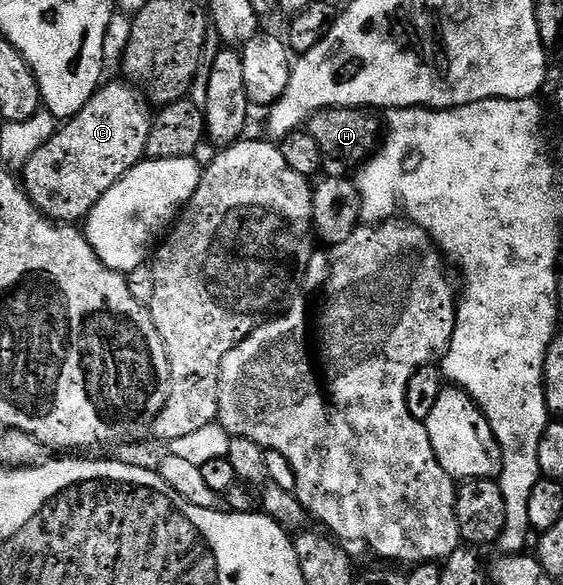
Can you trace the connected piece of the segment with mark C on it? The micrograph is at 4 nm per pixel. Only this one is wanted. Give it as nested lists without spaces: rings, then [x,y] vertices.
[[[108,83],[99,86],[77,115],[65,120],[21,168],[26,198],[51,221],[70,225],[85,220],[102,194],[146,155],[151,112],[146,112],[131,86]]]

